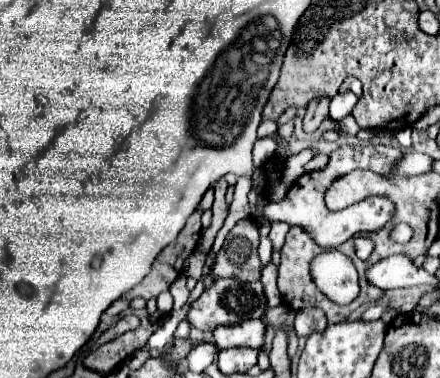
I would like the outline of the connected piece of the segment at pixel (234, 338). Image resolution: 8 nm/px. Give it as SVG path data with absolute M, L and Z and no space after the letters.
M242 320L240 324L232 326L218 326L214 332L214 344L224 350L224 348L254 348L262 350L264 346L264 334L266 334L266 324L262 320Z

